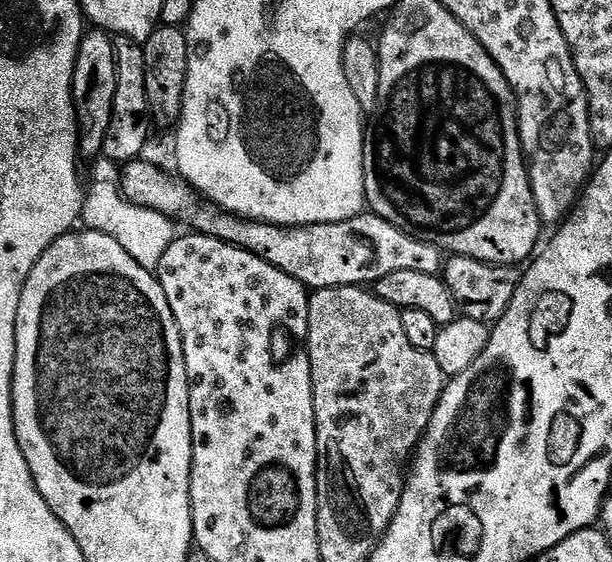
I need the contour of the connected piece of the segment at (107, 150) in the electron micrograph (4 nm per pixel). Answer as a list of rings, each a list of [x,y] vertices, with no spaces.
[[[115,37],[115,58],[117,59],[117,95],[111,112],[109,131],[105,135],[102,156],[111,161],[126,163],[136,160],[142,154],[148,137],[153,132],[153,121],[149,116],[147,88],[145,87],[145,55],[143,46],[130,37]]]

